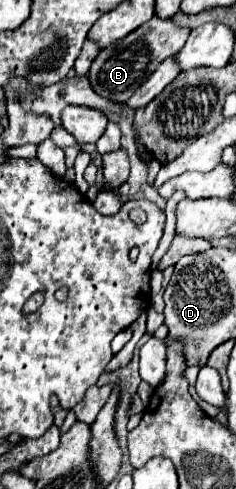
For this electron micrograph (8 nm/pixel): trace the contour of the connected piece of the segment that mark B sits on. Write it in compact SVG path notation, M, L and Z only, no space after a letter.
M154 16L150 22L142 24L138 30L130 32L126 38L100 50L100 54L94 58L90 72L88 72L92 90L98 96L108 98L112 102L126 102L126 98L130 98L134 90L142 82L146 82L146 78L158 68L160 62L178 54L188 34L190 34L188 28L178 28L172 20L160 20L158 16Z

